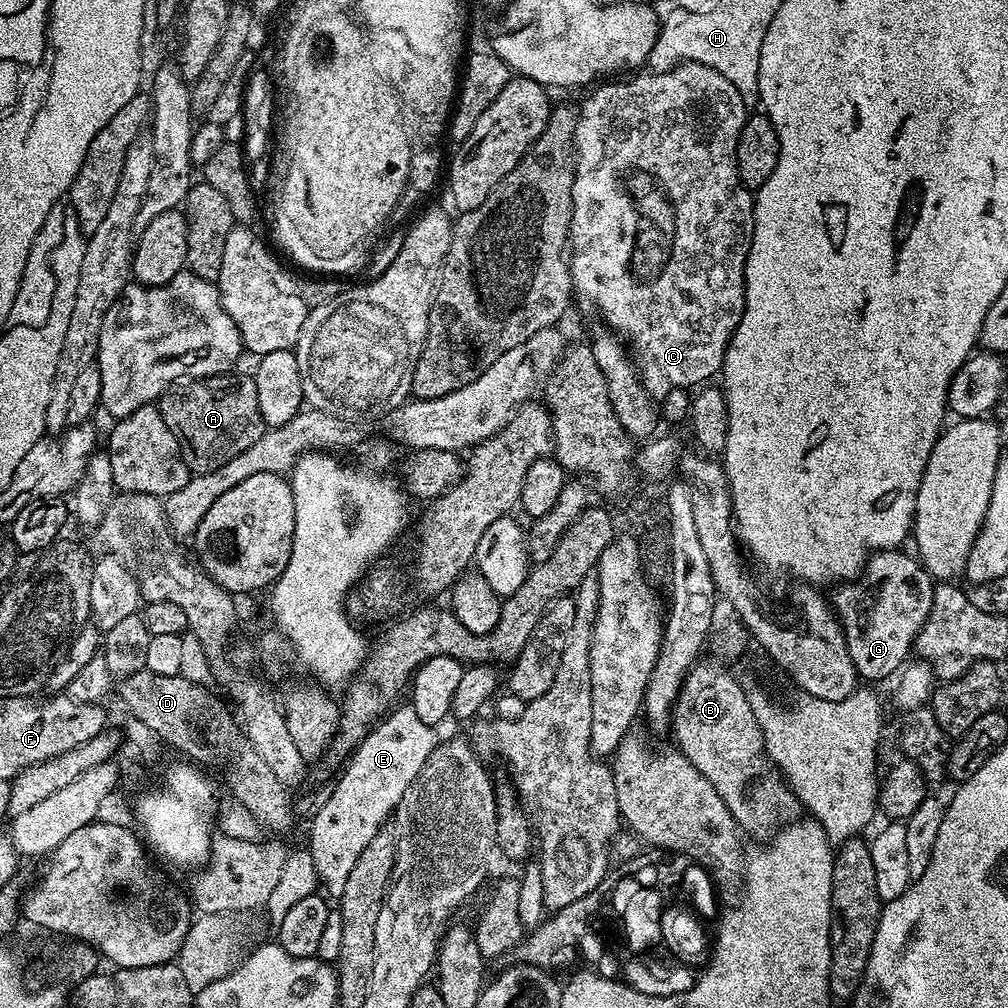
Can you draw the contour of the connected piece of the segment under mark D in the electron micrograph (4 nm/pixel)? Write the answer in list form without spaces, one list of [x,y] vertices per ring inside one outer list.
[[[147,670],[135,672],[119,681],[118,692],[120,688],[120,696],[124,699],[125,706],[129,708],[128,712],[131,717],[150,726],[151,730],[157,732],[165,745],[173,744],[174,747],[188,755],[185,757],[196,762],[205,760],[210,764],[214,760],[228,760],[228,768],[232,771],[228,776],[228,784],[232,787],[231,799],[240,803],[246,810],[250,810],[250,814],[258,821],[265,833],[282,834],[278,832],[290,831],[292,828],[293,793],[285,788],[282,782],[278,782],[278,778],[274,778],[274,770],[270,770],[270,766],[266,766],[266,761],[262,759],[260,751],[248,741],[233,709],[227,703],[224,705],[210,689],[203,688],[202,685],[195,684],[194,681],[187,680],[186,677],[187,675],[184,674],[178,676],[154,674]]]

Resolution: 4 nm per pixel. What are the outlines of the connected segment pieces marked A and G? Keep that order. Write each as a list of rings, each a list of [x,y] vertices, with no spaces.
[[[221,374],[184,382],[165,392],[158,401],[162,418],[166,426],[170,426],[170,434],[178,438],[189,473],[202,475],[218,470],[254,445],[266,431],[262,410],[258,410],[255,379],[243,380],[236,375]]]
[[[885,548],[869,556],[857,579],[841,583],[833,592],[830,604],[844,631],[857,677],[864,682],[895,677],[913,655],[918,634],[930,614],[934,598],[931,574],[919,560],[908,558],[901,550]]]

